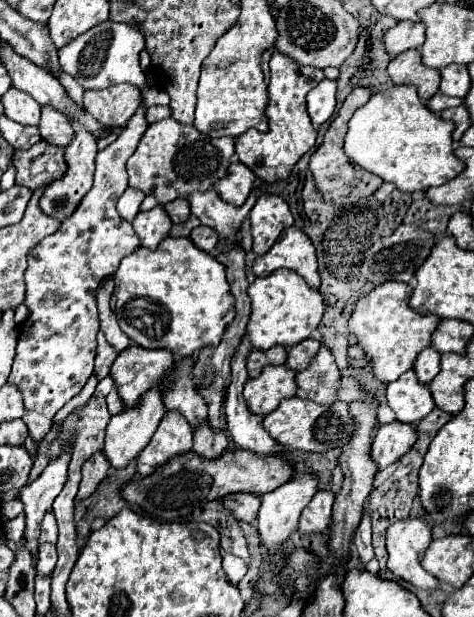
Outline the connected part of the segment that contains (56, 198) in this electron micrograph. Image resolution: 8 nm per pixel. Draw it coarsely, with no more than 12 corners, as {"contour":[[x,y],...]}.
{"contour":[[68,117],[68,171],[50,183],[40,209],[64,221],[92,187],[96,139]]}

